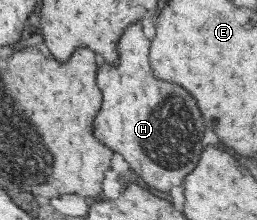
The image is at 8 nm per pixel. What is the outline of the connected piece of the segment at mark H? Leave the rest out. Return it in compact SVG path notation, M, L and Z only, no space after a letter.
M141 24L130 25L122 39L118 41L118 51L120 51L120 65L110 67L104 65L98 69L97 86L103 93L103 100L98 115L94 118L93 134L107 148L113 152L120 153L129 168L144 180L151 189L158 191L170 191L172 187L182 185L184 177L192 173L192 169L198 163L198 157L202 153L202 137L204 137L204 121L202 115L196 107L196 101L178 85L164 83L156 77L152 77L152 68L148 63L150 41L146 39Z

